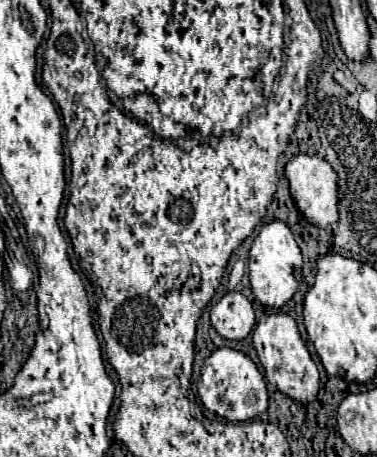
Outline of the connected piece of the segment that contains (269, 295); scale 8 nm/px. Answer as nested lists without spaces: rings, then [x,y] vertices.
[[[271,221],[263,225],[263,229],[255,237],[253,247],[249,251],[249,281],[251,281],[255,299],[265,307],[281,309],[285,303],[293,299],[299,287],[301,267],[303,267],[301,249],[295,243],[295,237],[289,231],[289,227],[281,221]]]

